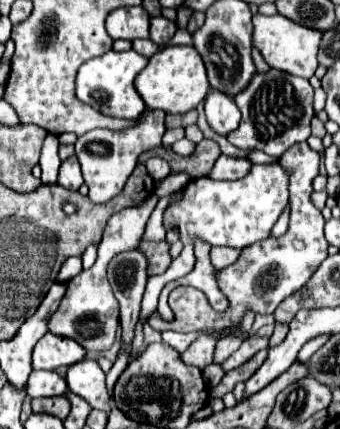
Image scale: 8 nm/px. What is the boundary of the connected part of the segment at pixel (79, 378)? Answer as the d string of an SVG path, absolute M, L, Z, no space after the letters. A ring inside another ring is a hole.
M84 359L80 363L70 365L66 373L66 383L68 383L68 391L86 399L90 407L110 413L112 399L106 389L104 371L98 367L94 359Z

